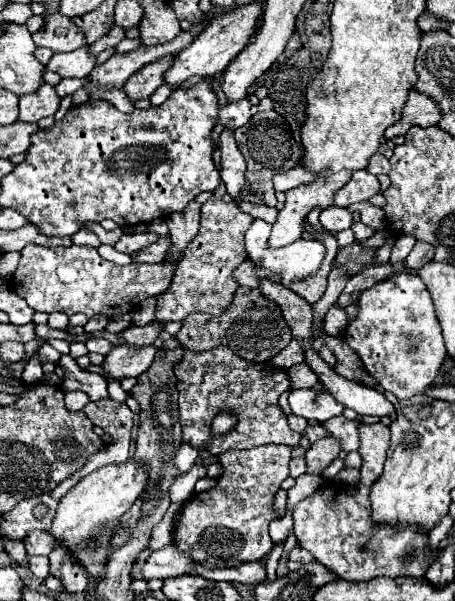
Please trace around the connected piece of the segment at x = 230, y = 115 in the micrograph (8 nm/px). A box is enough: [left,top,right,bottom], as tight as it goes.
[219,98,251,130]

